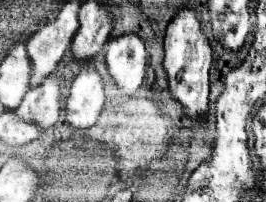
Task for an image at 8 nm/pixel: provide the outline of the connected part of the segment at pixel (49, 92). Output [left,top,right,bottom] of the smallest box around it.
[17,74,61,130]

